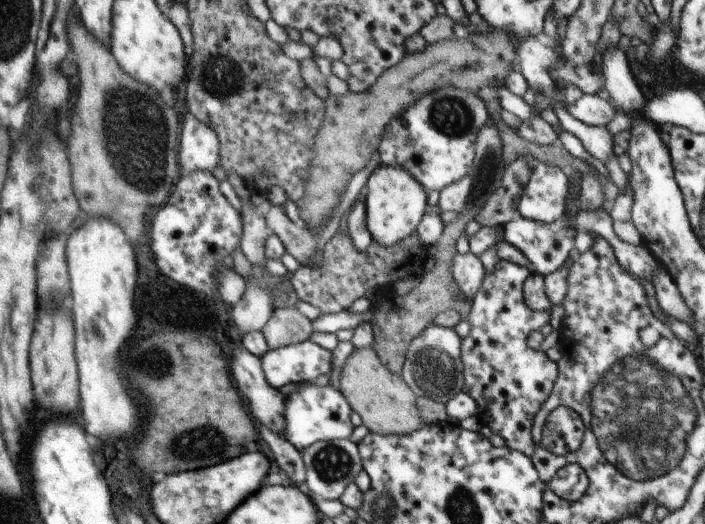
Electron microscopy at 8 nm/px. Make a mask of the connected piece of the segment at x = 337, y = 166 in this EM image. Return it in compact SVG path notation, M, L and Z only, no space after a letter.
M492 30L490 35L474 35L473 40L455 38L427 44L426 49L408 56L388 68L368 92L344 93L344 96L329 95L326 110L312 146L310 176L304 180L304 195L299 203L303 225L312 231L318 242L320 233L335 214L341 199L348 188L348 182L354 174L366 167L374 153L378 152L385 127L409 107L418 98L434 92L444 86L456 86L477 94L486 104L489 118L500 130L503 155L506 165L516 158L530 152L530 143L506 125L500 117L502 110L498 88L503 86L504 78L517 69L516 46L518 38L505 30Z

